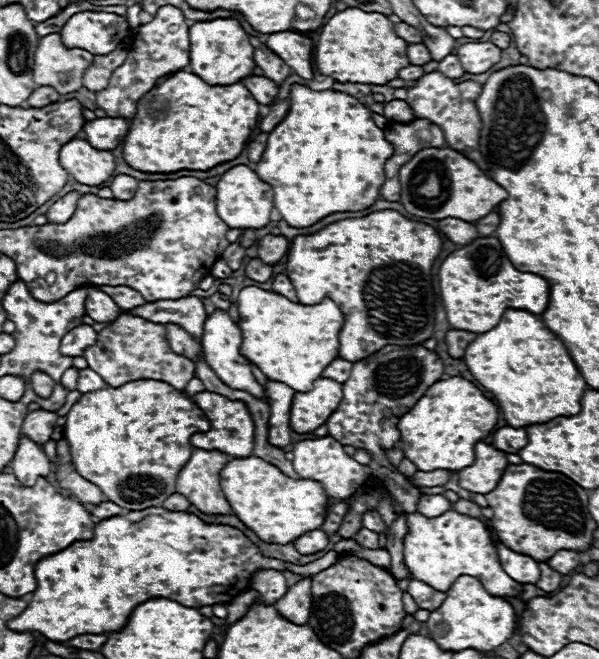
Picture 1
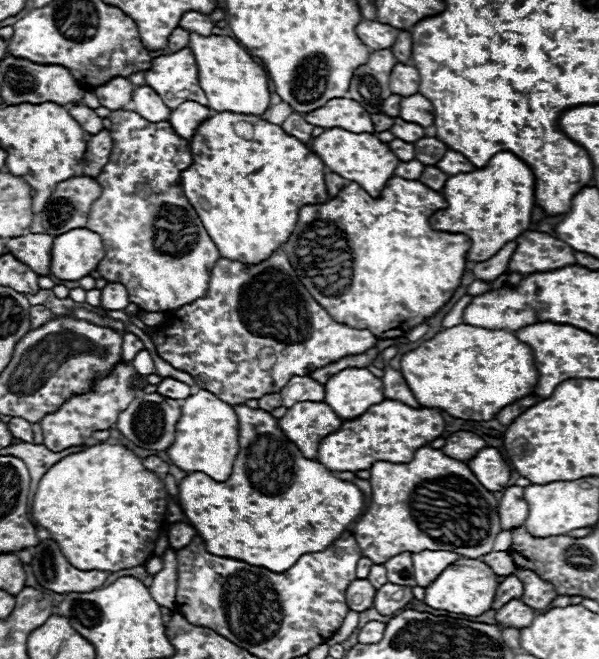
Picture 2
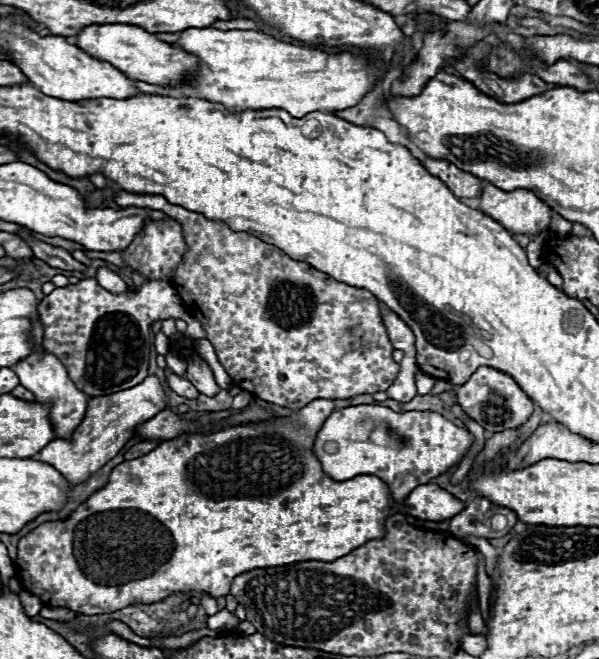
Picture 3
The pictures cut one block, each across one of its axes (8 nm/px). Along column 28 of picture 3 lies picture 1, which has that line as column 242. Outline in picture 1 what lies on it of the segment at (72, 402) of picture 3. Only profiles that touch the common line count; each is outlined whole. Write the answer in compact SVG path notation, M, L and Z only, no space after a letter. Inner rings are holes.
M216 310L212 312L206 322L204 322L204 334L202 334L202 348L204 348L204 356L208 360L208 366L214 370L214 374L232 390L244 390L248 394L252 394L254 398L264 398L264 388L256 382L248 360L240 354L240 346L242 346L242 332L240 328L230 320L228 312L224 310Z

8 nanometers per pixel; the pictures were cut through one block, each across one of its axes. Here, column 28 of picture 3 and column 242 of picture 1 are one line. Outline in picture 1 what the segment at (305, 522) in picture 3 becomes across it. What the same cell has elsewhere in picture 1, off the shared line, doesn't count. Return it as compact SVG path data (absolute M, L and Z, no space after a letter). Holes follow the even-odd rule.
M146 508L144 512L128 512L126 516L106 518L94 526L92 540L74 542L66 550L42 558L34 568L38 588L32 592L32 602L20 616L8 622L8 628L16 632L40 632L54 642L66 642L78 634L118 632L128 624L132 610L150 598L170 598L190 608L228 604L238 594L250 588L256 570L289 570L312 576L335 564L339 556L336 551L331 550L316 561L298 566L262 556L258 546L234 526L206 524L190 512Z

